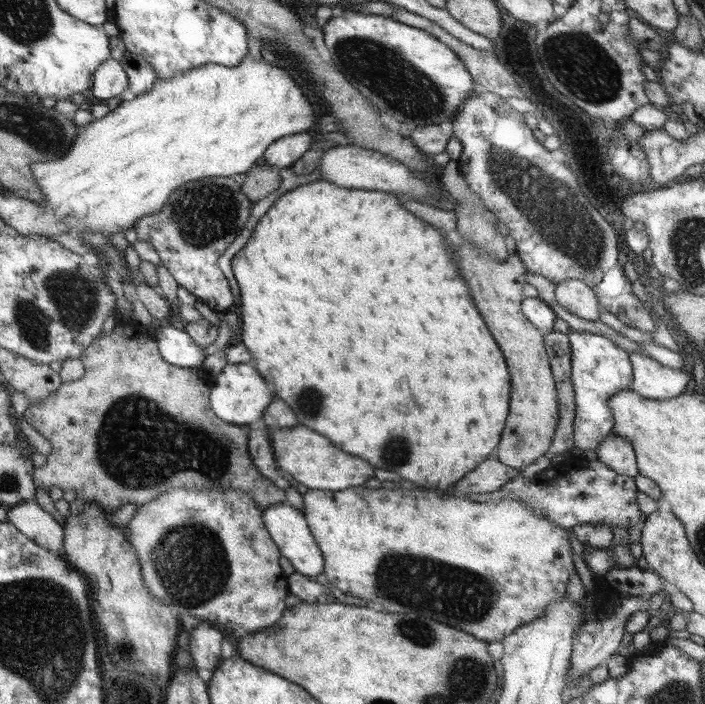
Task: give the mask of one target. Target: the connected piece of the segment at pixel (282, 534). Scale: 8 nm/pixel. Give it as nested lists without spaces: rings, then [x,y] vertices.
[[[290,503],[274,504],[274,506],[264,508],[263,520],[265,520],[266,529],[273,537],[274,543],[281,549],[281,556],[285,556],[290,561],[296,573],[311,577],[318,576],[325,571],[324,553],[314,540],[307,518],[301,510],[297,510]]]

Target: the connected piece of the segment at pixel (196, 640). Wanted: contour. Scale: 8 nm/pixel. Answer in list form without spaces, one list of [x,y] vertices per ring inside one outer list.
[[[202,621],[196,627],[189,629],[189,650],[194,659],[195,668],[204,668],[214,672],[218,664],[222,663],[222,633],[212,623]]]

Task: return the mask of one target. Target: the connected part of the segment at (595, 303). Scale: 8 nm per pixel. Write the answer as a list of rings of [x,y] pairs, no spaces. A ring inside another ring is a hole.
[[[572,279],[555,283],[555,285],[555,299],[560,306],[584,320],[598,320],[604,309],[590,285],[581,280]]]

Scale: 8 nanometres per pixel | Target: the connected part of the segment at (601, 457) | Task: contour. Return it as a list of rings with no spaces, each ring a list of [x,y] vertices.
[[[616,433],[606,436],[596,453],[598,454],[598,461],[602,461],[603,464],[610,466],[623,476],[635,478],[640,473],[634,445]]]

